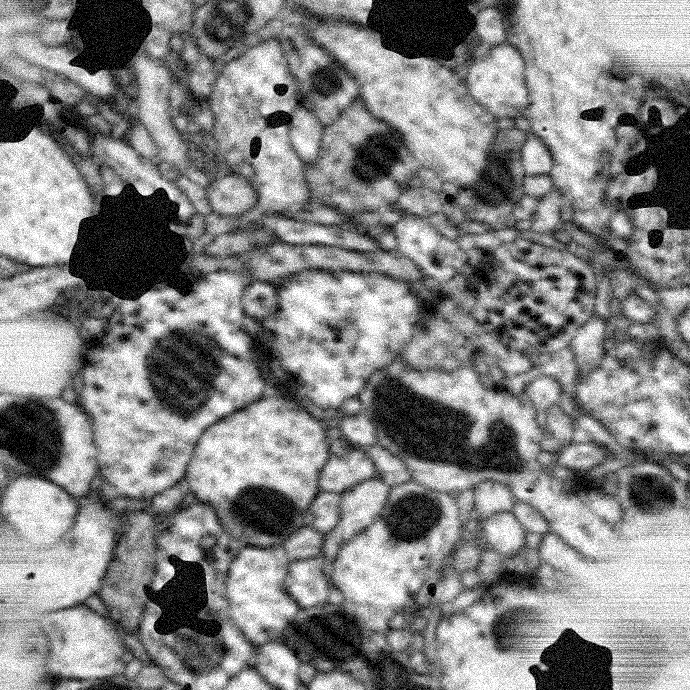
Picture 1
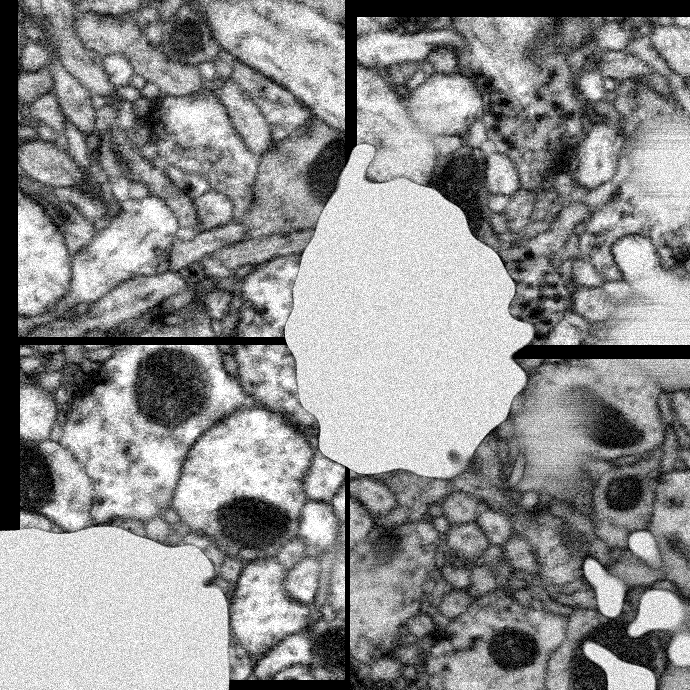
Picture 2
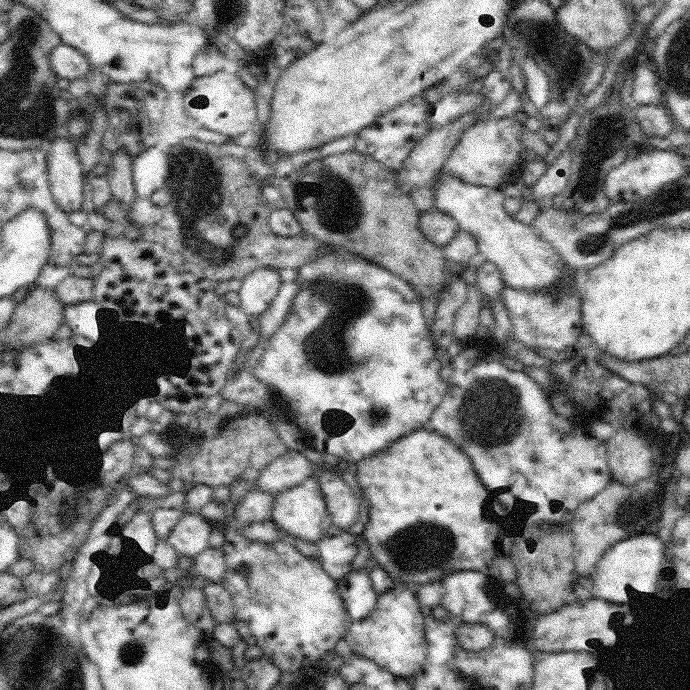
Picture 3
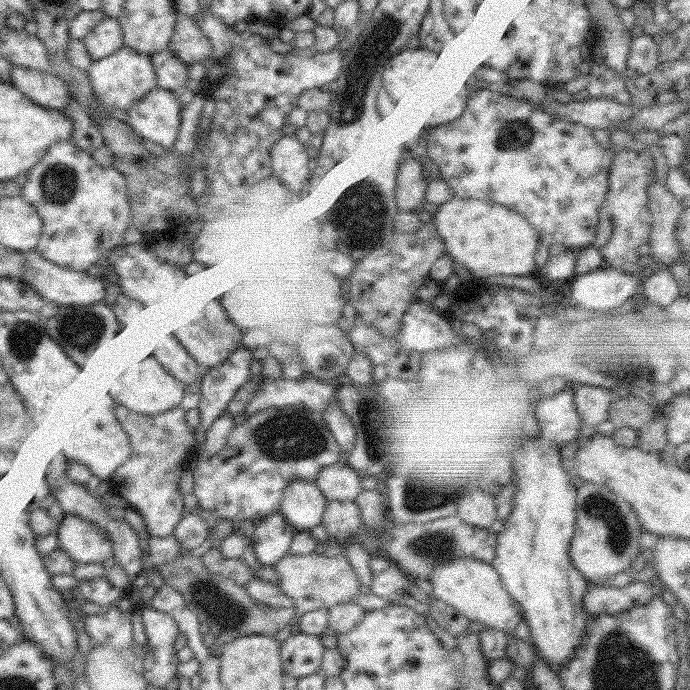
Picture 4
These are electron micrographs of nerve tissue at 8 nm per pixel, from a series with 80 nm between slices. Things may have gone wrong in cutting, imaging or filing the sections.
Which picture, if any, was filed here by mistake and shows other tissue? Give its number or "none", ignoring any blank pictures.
4

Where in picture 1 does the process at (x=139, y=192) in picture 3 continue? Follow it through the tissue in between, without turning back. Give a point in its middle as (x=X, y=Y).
(x=537, y=159)

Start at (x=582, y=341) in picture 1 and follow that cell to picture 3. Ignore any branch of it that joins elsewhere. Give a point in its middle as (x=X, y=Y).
(x=89, y=320)

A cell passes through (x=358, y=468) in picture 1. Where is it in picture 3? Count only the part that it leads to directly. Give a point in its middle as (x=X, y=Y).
(x=339, y=500)

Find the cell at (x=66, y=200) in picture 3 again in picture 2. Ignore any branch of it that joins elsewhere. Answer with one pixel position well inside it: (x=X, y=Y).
(x=597, y=157)

